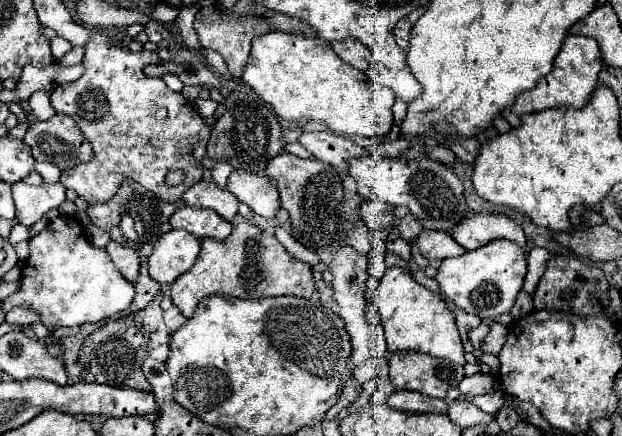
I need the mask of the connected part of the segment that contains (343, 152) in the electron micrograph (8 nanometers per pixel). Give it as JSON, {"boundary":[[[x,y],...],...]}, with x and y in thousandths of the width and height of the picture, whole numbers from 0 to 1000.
{"boundary":[[[489,300],[479,323],[492,337],[495,351],[502,351],[505,365],[534,378],[543,397],[559,392],[559,365],[566,360],[588,360],[588,342],[576,337],[559,314],[537,310],[531,300]]]}

